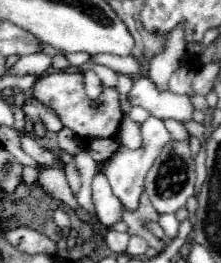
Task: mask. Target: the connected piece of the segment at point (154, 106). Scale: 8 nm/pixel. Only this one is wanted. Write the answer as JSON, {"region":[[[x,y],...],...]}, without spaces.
{"region":[[[143,76],[137,78],[133,84],[133,90],[129,92],[129,100],[133,106],[143,106],[145,110],[149,110],[153,116],[167,120],[179,120],[179,122],[187,122],[191,120],[191,112],[193,112],[193,104],[187,96],[179,96],[173,94],[169,90],[159,90],[151,78]]]}

